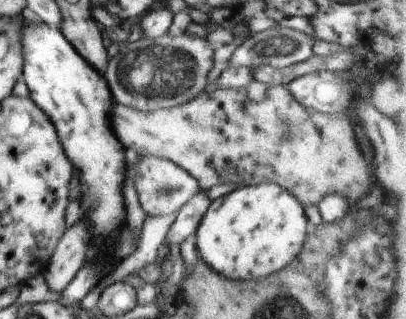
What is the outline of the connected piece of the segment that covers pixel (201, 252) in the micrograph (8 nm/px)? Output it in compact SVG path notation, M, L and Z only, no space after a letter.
M279 185L241 186L212 201L195 235L198 256L227 279L248 281L290 267L310 231L305 207Z

